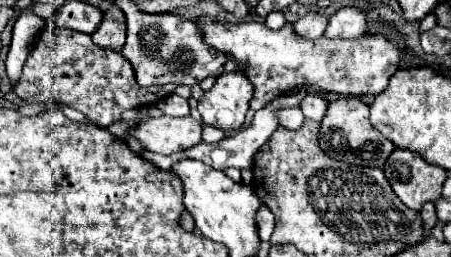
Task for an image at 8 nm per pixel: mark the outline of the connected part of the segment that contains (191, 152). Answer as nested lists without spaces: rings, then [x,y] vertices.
[[[304,85],[304,87],[294,87],[292,91],[286,91],[284,95],[272,99],[266,107],[262,107],[260,111],[256,111],[256,115],[254,115],[250,127],[240,129],[236,135],[228,135],[228,137],[224,137],[224,139],[218,141],[218,143],[198,143],[196,147],[190,147],[188,151],[182,151],[182,153],[176,153],[176,155],[158,155],[158,153],[144,151],[142,157],[144,157],[146,161],[154,163],[154,165],[160,167],[160,169],[170,169],[172,165],[176,165],[176,163],[182,161],[182,159],[200,159],[200,161],[204,161],[206,165],[210,165],[210,167],[214,167],[214,169],[222,169],[222,171],[224,171],[226,167],[250,169],[252,163],[254,163],[256,151],[260,149],[260,145],[262,145],[264,141],[268,141],[268,137],[270,137],[270,135],[276,131],[276,127],[278,127],[278,119],[276,119],[278,111],[284,109],[284,107],[298,107],[306,93],[308,93],[308,85]]]

